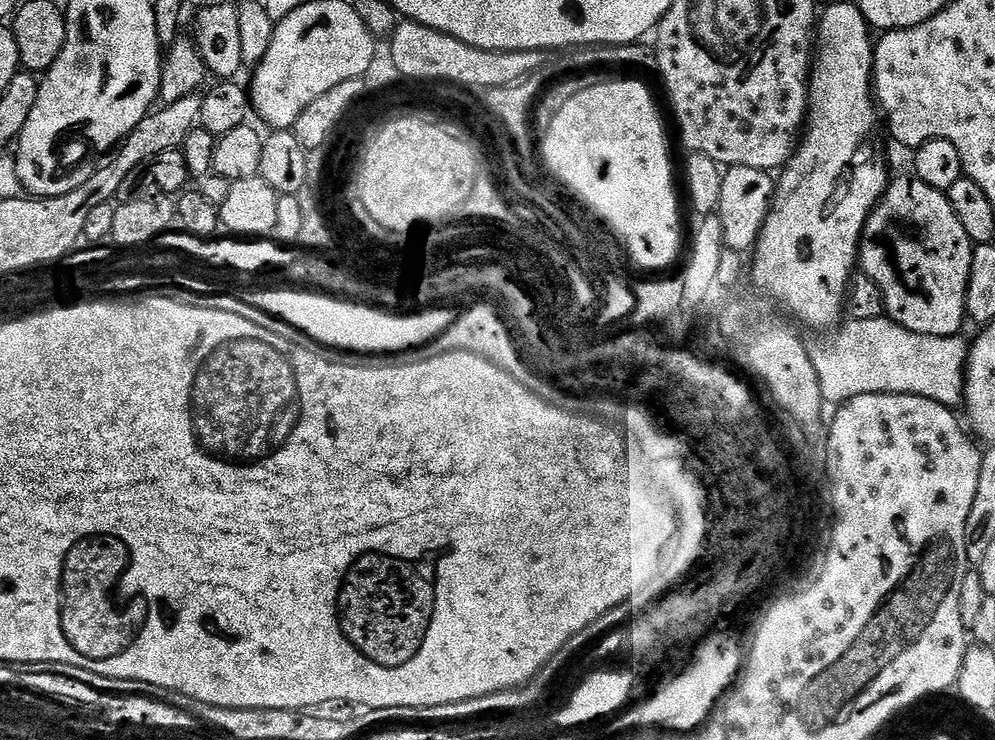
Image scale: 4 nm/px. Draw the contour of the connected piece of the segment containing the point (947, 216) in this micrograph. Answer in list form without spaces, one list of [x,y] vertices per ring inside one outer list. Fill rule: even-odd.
[[[915,178],[893,179],[873,208],[860,236],[858,268],[875,282],[878,290],[882,290],[887,319],[923,336],[955,336],[966,324],[964,303],[970,282],[973,247],[945,193]]]

